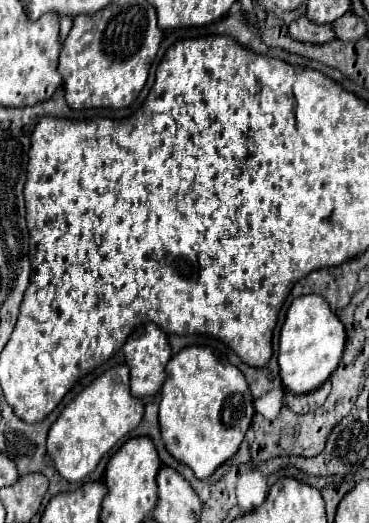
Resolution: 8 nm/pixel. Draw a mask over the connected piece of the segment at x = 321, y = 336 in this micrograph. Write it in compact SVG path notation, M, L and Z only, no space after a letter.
M301 295L293 299L279 335L279 367L287 391L303 395L321 387L337 369L345 349L345 325L321 295Z

